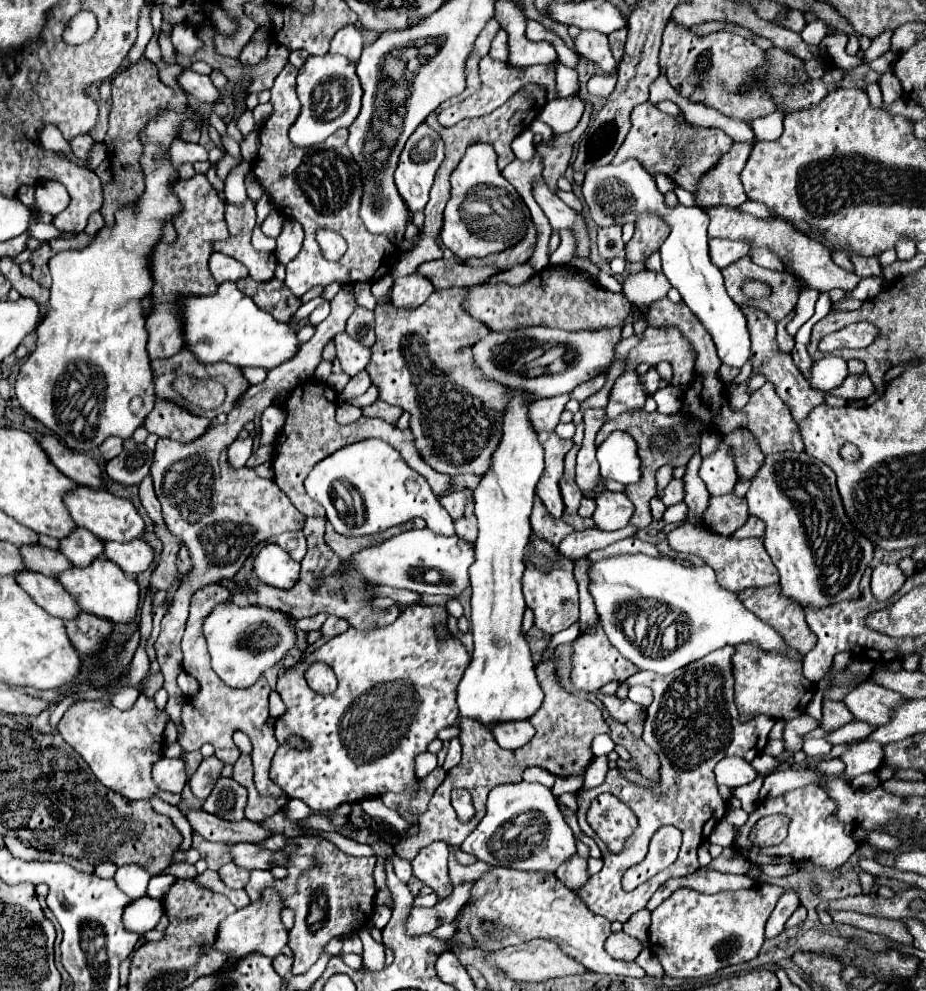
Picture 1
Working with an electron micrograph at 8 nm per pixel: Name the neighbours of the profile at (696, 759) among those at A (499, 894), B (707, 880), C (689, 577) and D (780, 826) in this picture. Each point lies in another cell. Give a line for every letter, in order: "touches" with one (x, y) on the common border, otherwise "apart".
A: touches (592, 911)
B: touches (667, 880)
C: touches (687, 664)
D: apart

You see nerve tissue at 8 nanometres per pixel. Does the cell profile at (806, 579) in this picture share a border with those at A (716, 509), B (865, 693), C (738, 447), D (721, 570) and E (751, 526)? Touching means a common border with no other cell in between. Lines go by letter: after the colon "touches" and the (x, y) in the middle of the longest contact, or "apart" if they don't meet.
A: touches (747, 506)
B: apart
C: touches (759, 468)
D: touches (771, 560)
E: touches (763, 521)

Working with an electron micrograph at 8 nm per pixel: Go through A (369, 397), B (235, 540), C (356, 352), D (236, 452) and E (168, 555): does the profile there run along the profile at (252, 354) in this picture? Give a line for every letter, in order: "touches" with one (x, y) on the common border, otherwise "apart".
A: apart
B: touches (285, 360)
C: apart
D: apart
E: apart

